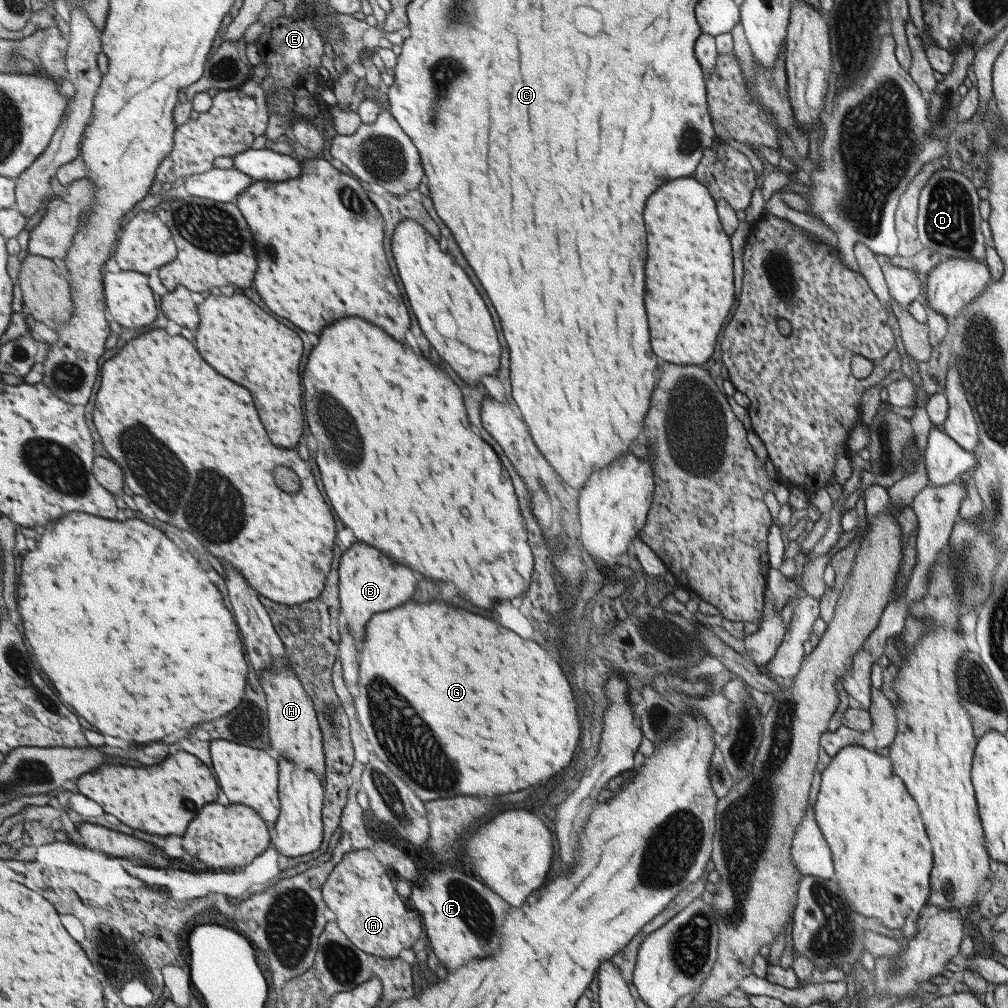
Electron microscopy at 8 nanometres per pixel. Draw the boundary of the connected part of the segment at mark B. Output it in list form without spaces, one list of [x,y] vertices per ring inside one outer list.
[[[357,542],[343,554],[343,562],[338,568],[338,578],[341,614],[347,620],[347,628],[351,630],[353,638],[359,643],[367,629],[367,620],[377,612],[385,612],[405,602],[413,594],[415,586],[415,578],[409,568],[393,564],[375,548],[369,548],[363,542]]]

